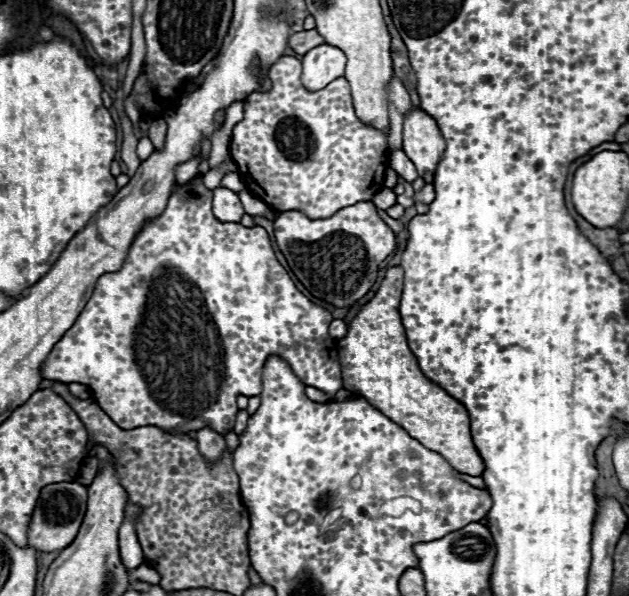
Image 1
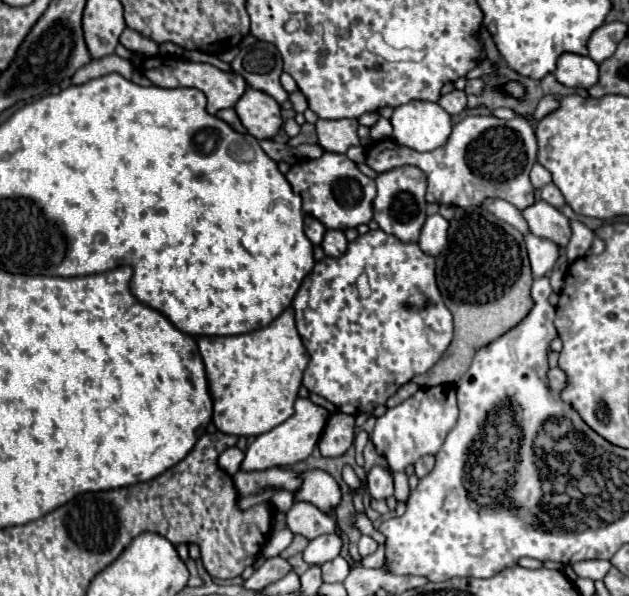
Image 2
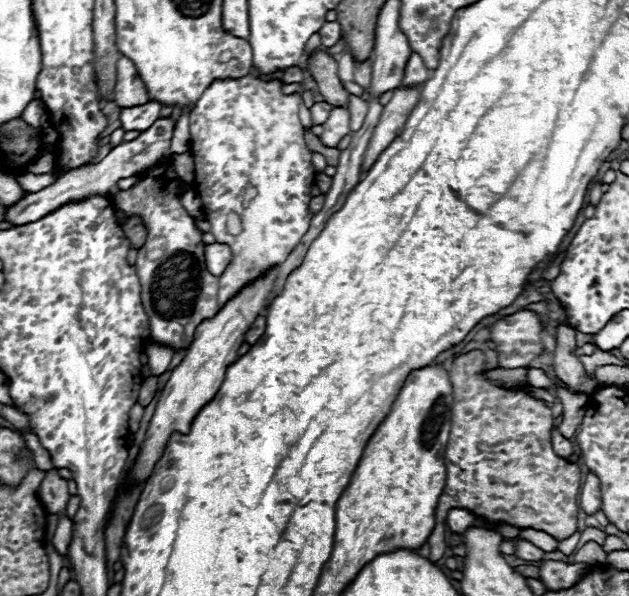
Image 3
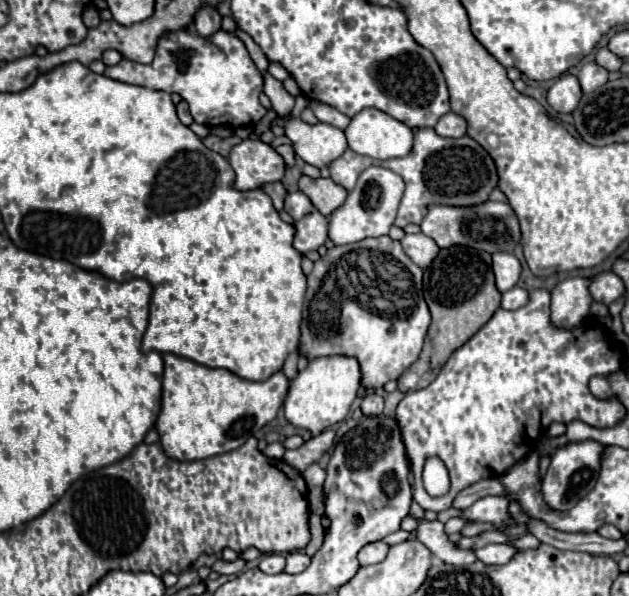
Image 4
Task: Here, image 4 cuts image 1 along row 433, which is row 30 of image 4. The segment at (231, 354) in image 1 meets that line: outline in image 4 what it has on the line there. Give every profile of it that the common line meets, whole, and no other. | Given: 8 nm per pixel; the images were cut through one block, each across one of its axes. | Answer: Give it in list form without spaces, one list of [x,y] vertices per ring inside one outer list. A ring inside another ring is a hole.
[[[190,28],[166,32],[158,40],[152,64],[122,60],[120,64],[106,68],[104,76],[168,94],[176,92],[188,102],[194,122],[208,128],[218,124],[240,128],[244,124],[256,124],[266,116],[266,108],[260,104],[262,74],[248,56],[242,40],[226,30],[218,30],[212,36],[200,36]]]

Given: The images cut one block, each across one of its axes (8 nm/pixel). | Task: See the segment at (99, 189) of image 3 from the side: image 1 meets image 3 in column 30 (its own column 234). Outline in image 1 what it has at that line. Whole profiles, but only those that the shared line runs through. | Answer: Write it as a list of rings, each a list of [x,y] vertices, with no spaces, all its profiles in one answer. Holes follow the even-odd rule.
[[[216,188],[214,190],[214,216],[220,222],[240,222],[244,216],[244,206],[236,192],[228,188]]]

